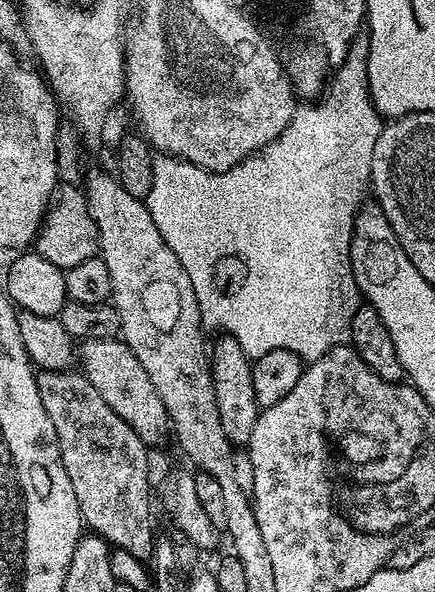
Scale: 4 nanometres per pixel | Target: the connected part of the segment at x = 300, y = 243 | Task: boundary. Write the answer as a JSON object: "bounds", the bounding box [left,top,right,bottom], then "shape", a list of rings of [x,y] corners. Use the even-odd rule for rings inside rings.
{"bounds":[144,71,384,361],"shape":[[[342,71],[342,79],[338,79],[338,87],[334,87],[334,95],[323,94],[319,99],[319,103],[314,103],[311,107],[295,106],[290,124],[286,126],[280,138],[274,139],[262,150],[240,161],[232,170],[219,171],[222,179],[214,179],[214,199],[222,195],[222,203],[226,203],[226,211],[234,211],[234,247],[210,247],[210,176],[213,171],[206,171],[202,167],[185,163],[184,160],[165,153],[155,154],[154,157],[152,189],[148,189],[144,200],[148,213],[152,213],[156,229],[164,238],[164,243],[179,258],[192,283],[193,293],[196,294],[197,305],[200,307],[203,328],[208,331],[222,329],[218,331],[223,331],[230,336],[251,361],[277,347],[296,353],[304,361],[319,359],[325,351],[331,351],[334,347],[347,342],[350,335],[350,322],[360,306],[360,292],[350,268],[350,238],[354,232],[354,217],[364,202],[362,190],[367,190],[368,187],[372,149],[380,137],[384,119],[374,110],[373,103],[366,107],[368,99],[362,99],[362,95],[354,95],[354,75],[346,75],[346,71]],[[238,211],[246,211],[246,215],[238,219]]]}

